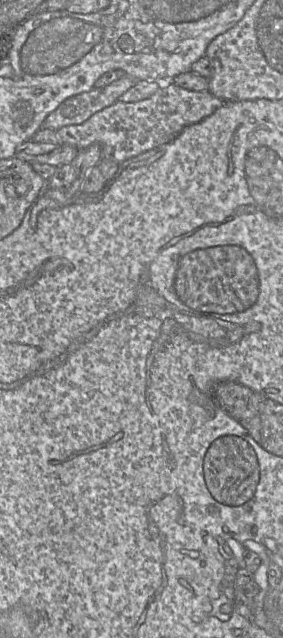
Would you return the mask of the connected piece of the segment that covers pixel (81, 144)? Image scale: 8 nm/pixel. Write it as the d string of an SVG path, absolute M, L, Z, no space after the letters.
M171 81L159 82L159 86L159 89L147 99L130 103L117 100L114 104L93 114L82 124L58 129L57 135L63 143L76 147L78 150L97 143L101 146L101 159L113 159L120 164L173 141L184 128L201 122L224 103L208 90L188 90Z

